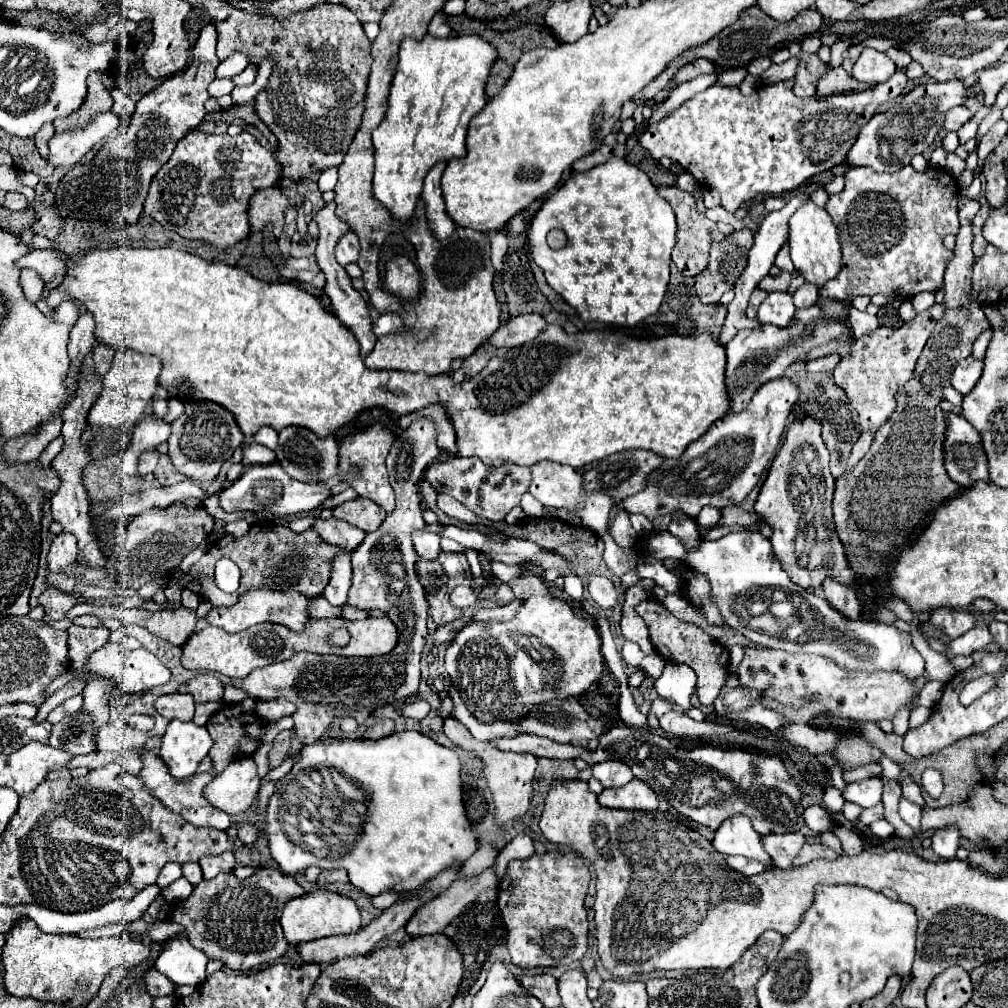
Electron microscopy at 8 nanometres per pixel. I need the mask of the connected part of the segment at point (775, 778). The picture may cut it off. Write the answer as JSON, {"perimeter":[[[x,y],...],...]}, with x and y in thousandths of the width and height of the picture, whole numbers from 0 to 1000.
{"perimeter":[[[609,720],[605,722],[603,728],[595,730],[595,738],[589,746],[585,746],[583,742],[577,740],[569,740],[569,738],[556,738],[556,736],[548,736],[544,732],[534,732],[530,728],[514,728],[510,732],[510,742],[508,736],[504,732],[492,732],[486,734],[492,742],[496,744],[510,744],[510,746],[528,746],[534,752],[577,752],[581,754],[585,760],[591,756],[599,756],[599,754],[613,754],[619,756],[627,766],[629,772],[641,776],[653,790],[657,790],[661,796],[665,796],[675,808],[683,810],[685,813],[696,817],[696,819],[704,819],[706,823],[712,823],[714,817],[730,808],[736,808],[740,812],[744,812],[748,823],[752,827],[764,827],[764,825],[792,825],[798,819],[798,802],[794,798],[794,784],[792,780],[786,776],[786,772],[782,770],[778,758],[774,756],[774,752],[770,750],[756,750],[750,746],[740,746],[740,744],[718,744],[718,742],[710,742],[710,740],[696,740],[696,742],[688,742],[688,744],[677,744],[671,742],[661,730],[651,728],[651,726],[633,726],[627,724],[623,720]]]}

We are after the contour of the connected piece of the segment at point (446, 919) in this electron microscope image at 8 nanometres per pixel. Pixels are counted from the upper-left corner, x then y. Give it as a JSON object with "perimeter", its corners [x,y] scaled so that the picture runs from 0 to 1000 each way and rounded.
{"perimeter":[[[490,857],[474,869],[452,873],[444,881],[444,885],[440,885],[440,889],[435,889],[433,893],[425,895],[417,905],[413,905],[413,909],[403,919],[403,925],[407,929],[440,925],[440,921],[458,905],[458,901],[468,897],[478,885],[490,879],[494,879]]]}

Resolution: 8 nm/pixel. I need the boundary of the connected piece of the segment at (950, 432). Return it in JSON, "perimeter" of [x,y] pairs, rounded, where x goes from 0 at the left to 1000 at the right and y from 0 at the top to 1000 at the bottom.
{"perimeter":[[[937,409],[937,415],[938,429],[935,446],[940,472],[954,484],[960,484],[968,476],[980,476],[978,452],[970,429],[946,409]]]}

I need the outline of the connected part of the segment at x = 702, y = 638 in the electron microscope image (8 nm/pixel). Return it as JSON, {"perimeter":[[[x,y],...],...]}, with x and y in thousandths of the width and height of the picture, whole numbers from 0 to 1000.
{"perimeter":[[[643,591],[639,593],[633,601],[631,601],[631,607],[639,613],[643,625],[645,625],[645,635],[651,643],[651,647],[665,655],[665,657],[675,657],[675,659],[683,659],[690,671],[692,671],[692,679],[690,679],[690,687],[692,687],[692,692],[694,692],[694,698],[706,698],[722,671],[722,661],[720,661],[720,643],[712,639],[712,635],[704,633],[702,629],[698,629],[692,621],[688,619],[683,619],[683,617],[677,617],[673,615],[671,611],[667,611],[655,595],[651,595],[649,591]]]}

